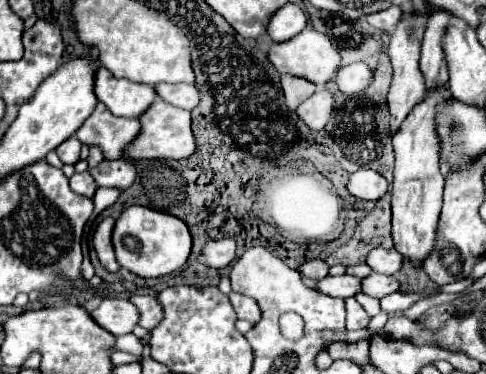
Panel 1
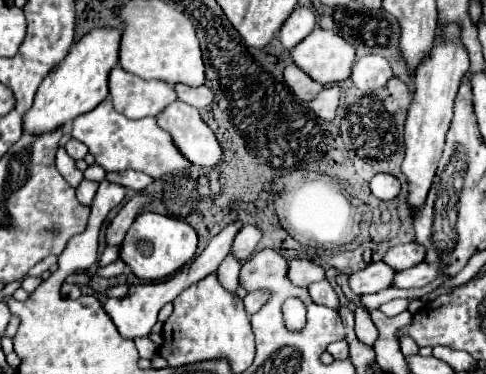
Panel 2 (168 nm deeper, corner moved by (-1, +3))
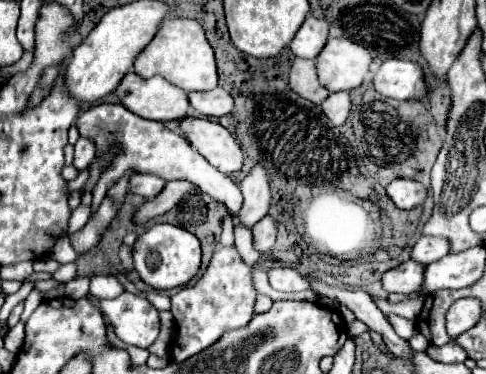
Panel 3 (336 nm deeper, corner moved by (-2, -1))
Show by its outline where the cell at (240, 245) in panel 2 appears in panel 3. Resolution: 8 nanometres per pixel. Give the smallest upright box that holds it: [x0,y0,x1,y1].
[252,217,276,255]

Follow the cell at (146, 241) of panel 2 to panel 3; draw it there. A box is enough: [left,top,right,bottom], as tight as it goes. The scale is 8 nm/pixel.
[132,223,200,289]

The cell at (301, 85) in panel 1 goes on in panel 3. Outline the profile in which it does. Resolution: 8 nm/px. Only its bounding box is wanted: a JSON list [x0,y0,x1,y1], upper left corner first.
[288,59,330,103]

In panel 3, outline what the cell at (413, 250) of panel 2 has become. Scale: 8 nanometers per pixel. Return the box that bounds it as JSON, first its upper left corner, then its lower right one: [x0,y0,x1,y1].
[410,237,448,267]

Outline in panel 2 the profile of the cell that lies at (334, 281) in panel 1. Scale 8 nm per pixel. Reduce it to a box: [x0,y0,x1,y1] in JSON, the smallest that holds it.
[349,261,395,295]

